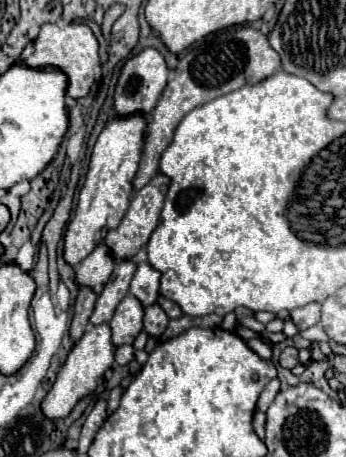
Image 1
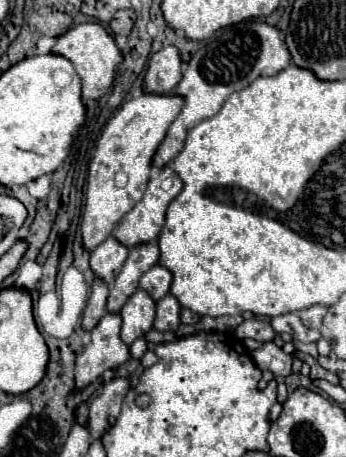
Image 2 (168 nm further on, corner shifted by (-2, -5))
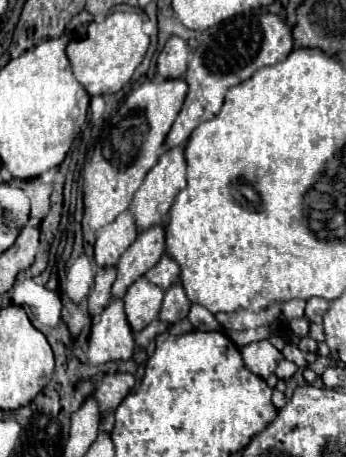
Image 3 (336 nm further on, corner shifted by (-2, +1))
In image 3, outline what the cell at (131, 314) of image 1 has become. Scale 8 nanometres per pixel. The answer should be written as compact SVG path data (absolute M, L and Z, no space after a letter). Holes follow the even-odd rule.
M140 277L124 295L126 317L134 333L142 331L146 325L158 319L160 305L162 305L162 289L150 283L146 277Z

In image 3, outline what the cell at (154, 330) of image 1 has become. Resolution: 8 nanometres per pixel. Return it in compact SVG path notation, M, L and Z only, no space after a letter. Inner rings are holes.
M180 283L172 285L166 293L164 293L164 303L160 309L160 321L166 325L174 325L180 323L182 319L188 317L190 311L190 301L182 289Z

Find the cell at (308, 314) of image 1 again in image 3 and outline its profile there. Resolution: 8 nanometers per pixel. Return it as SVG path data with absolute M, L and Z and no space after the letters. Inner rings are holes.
M314 297L314 299L310 299L308 305L306 305L306 319L308 319L310 323L320 325L326 311L328 311L328 301Z

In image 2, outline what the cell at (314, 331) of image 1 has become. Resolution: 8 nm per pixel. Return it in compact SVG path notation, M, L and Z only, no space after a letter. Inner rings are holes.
M286 313L286 315L278 315L272 319L272 327L276 333L290 333L296 341L302 343L314 343L320 339L320 333L306 327L298 315L294 313Z

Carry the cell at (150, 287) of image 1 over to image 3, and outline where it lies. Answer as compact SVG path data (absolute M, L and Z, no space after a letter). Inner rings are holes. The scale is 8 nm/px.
M164 255L162 261L146 273L146 279L152 281L154 285L158 285L162 291L166 291L170 285L180 281L180 265L174 257Z

